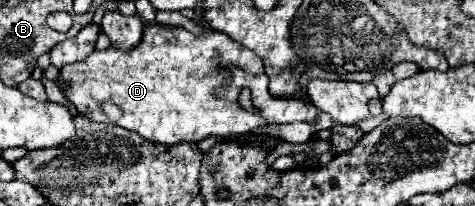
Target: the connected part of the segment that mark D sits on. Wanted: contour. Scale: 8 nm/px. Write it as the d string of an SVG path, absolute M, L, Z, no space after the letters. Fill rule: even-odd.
M147 24L145 26L145 32L143 32L143 44L139 48L133 48L131 52L119 52L117 48L111 48L111 46L107 50L95 50L95 52L91 52L91 56L87 56L87 60L81 60L79 64L69 64L67 68L63 68L61 70L61 80L65 80L65 82L71 84L65 90L65 98L75 104L75 108L79 110L79 114L87 116L93 122L111 122L111 124L123 126L125 130L137 132L139 136L143 136L149 142L165 144L165 146L173 146L173 144L179 144L179 142L193 142L193 144L197 144L197 142L201 142L207 136L217 136L217 138L223 138L223 140L233 140L233 138L241 138L241 136L247 136L249 134L249 140L251 140L253 138L253 130L257 130L257 128L271 126L271 124L289 124L289 122L315 124L317 122L317 114L319 114L319 108L315 108L311 102L297 100L297 98L277 98L277 96L271 96L269 94L269 88L267 88L267 76L263 72L263 62L259 60L259 56L251 54L251 50L243 48L239 42L231 40L227 34L215 32L215 30L205 30L203 36L195 36L195 34L187 32L185 28L171 28L171 26L161 26L161 24ZM243 88L249 88L251 90L251 100L253 100L253 108L255 108L253 112L243 110L241 104L239 104L239 94L241 94Z

